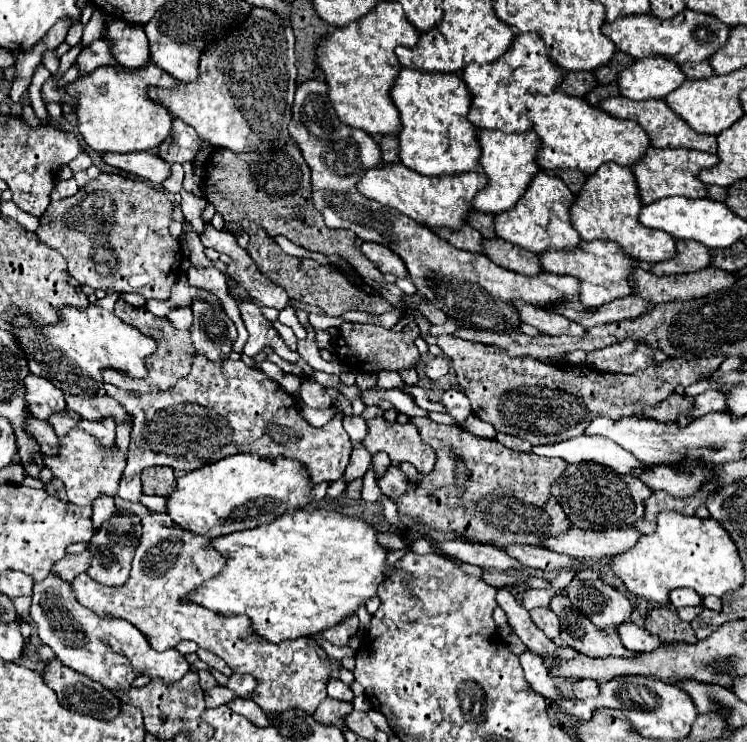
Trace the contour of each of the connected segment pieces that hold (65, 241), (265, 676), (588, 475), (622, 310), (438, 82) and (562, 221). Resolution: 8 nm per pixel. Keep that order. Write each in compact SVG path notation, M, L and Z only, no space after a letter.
M100 174L82 186L78 194L50 202L48 210L40 218L40 228L36 234L46 246L58 250L66 258L68 272L74 280L78 280L78 284L88 284L96 290L112 288L116 292L138 292L144 298L166 300L170 298L172 284L180 276L182 264L182 246L168 232L172 212L174 204L168 196L148 182L138 182L118 174Z
M142 518L142 536L134 552L130 578L122 586L102 586L88 574L80 574L70 584L78 602L94 614L122 618L134 624L158 652L174 648L182 640L192 640L200 648L210 650L222 658L232 672L250 674L258 680L252 700L268 714L284 712L290 708L302 708L306 714L314 714L318 704L326 698L326 682L330 680L330 660L326 652L310 638L286 640L270 644L252 634L250 620L246 616L224 618L198 604L182 600L190 590L198 588L206 580L214 578L224 566L224 558L210 546L208 538L196 536L182 528L168 528L152 520Z
M580 462L566 466L566 474L554 482L552 494L558 498L572 526L582 530L610 530L634 524L644 514L644 500L652 492L636 476L614 474L614 470L606 470L606 466L598 466L596 462Z
M626 296L626 298L616 298L614 302L600 306L598 310L574 310L568 306L554 306L556 314L562 314L578 324L582 324L584 328L596 326L596 324L606 324L606 322L614 322L614 320L626 320L626 318L638 318L642 314L646 314L652 308L652 304L640 296Z
M402 68L390 98L400 112L400 162L424 176L460 174L482 170L480 168L480 146L476 140L474 126L466 120L472 96L466 84L456 74L426 74L420 70Z
M540 170L538 174L534 174L530 188L526 188L526 194L522 194L522 198L518 200L518 206L512 206L510 210L494 216L496 236L534 254L542 254L546 250L572 250L580 242L580 236L570 226L568 218L572 202L574 194L568 190L568 186L560 178L548 176Z

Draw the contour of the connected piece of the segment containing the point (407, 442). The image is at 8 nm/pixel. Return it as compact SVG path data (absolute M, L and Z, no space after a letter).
M376 416L372 420L368 420L368 434L362 440L362 446L374 456L376 452L386 452L390 456L390 460L396 462L410 462L418 472L422 474L430 474L434 470L436 464L436 454L434 450L430 450L430 446L426 446L420 440L418 428L412 422L400 424L400 422L386 422L384 416Z

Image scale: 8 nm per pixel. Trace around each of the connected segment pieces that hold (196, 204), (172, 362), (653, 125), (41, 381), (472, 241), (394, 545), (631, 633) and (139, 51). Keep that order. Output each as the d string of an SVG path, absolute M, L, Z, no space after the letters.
M182 190L180 196L182 196L180 208L182 208L182 212L184 212L184 218L194 226L196 234L200 236L202 230L204 230L204 226L206 226L206 220L202 218L202 212L204 212L204 208L206 208L208 202L206 202L204 198L194 196L192 192L186 192L186 190Z
M124 300L116 302L114 314L120 320L124 320L126 324L132 324L134 328L138 328L142 334L154 338L158 342L158 350L150 356L150 362L146 362L146 366L150 366L150 374L146 374L146 378L126 378L126 374L118 374L116 370L106 370L106 374L102 374L104 382L114 384L116 388L122 388L132 394L148 394L148 392L164 392L164 390L172 388L180 378L184 378L190 372L194 344L190 340L188 330L176 330L166 318L158 318L158 316L150 314L146 308L134 308L130 304L126 304Z
M616 96L616 98L606 98L598 104L600 110L612 114L614 118L624 118L624 120L634 120L636 124L640 124L648 138L650 138L650 144L654 148L692 148L692 150L702 150L702 152L710 152L710 154L716 154L716 138L714 136L706 136L706 134L698 134L694 132L690 126L686 126L686 122L682 118L678 118L668 106L664 100L640 100L640 102L634 102L634 100L628 100L624 96Z
M26 376L26 408L32 416L48 420L50 414L62 412L66 408L62 390L52 386L46 378Z
M464 226L462 230L458 230L458 234L454 234L454 230L438 230L438 234L460 250L482 254L482 236L478 230L470 226Z
M391 532L378 533L378 542L389 550L401 550L407 543L403 536Z
M632 620L624 622L618 626L618 634L622 644L628 650L636 650L636 652L652 652L656 648L662 646L662 640L656 634L650 634L646 628L634 624Z
M106 15L104 38L110 42L110 52L118 60L118 64L126 68L140 68L150 60L148 38L144 34L144 26L122 22L120 18Z

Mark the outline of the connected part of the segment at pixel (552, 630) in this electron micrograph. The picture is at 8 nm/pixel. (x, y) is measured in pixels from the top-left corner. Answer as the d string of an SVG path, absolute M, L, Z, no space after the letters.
M534 608L530 610L530 618L534 624L538 624L538 628L550 638L558 638L560 636L560 622L558 616L550 610L550 608Z

